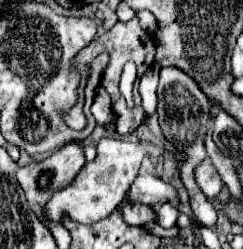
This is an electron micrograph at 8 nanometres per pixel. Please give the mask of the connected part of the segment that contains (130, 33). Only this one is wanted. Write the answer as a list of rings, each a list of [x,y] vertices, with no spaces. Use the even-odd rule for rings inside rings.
[[[137,17],[127,23],[115,23],[107,33],[97,39],[109,53],[109,65],[103,71],[103,87],[113,99],[123,99],[119,93],[119,80],[123,65],[133,61],[137,65],[137,79],[153,65],[155,41],[153,35],[139,27]],[[149,63],[149,67],[147,67]]]

